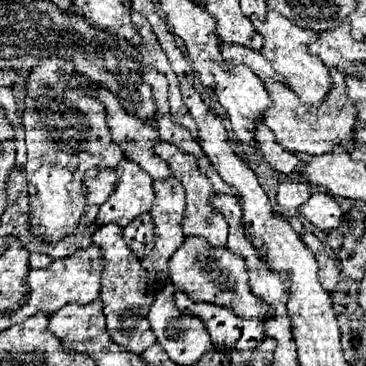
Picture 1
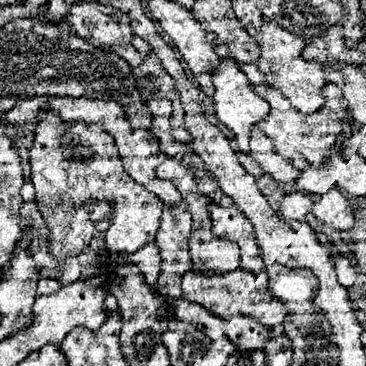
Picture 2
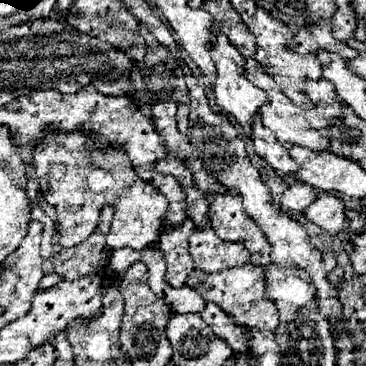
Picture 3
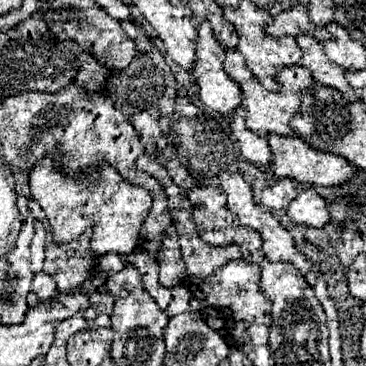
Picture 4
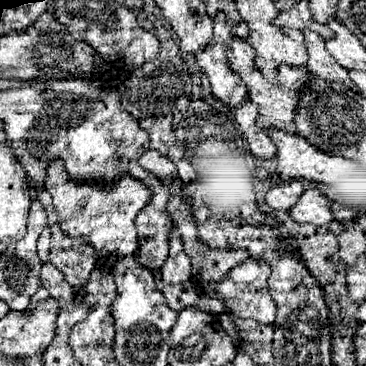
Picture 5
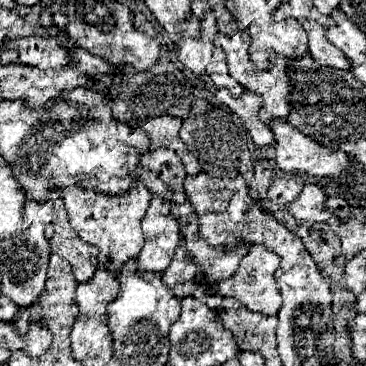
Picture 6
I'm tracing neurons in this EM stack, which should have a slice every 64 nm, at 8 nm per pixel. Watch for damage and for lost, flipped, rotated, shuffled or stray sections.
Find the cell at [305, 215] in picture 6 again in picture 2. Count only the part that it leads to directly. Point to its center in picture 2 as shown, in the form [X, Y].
[333, 209]

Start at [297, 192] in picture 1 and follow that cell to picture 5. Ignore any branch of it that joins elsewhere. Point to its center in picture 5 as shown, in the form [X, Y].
[282, 197]

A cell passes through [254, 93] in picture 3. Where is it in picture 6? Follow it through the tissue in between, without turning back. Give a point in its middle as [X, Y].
[196, 51]

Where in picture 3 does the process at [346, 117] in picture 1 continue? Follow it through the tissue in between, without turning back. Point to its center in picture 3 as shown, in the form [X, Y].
[292, 124]

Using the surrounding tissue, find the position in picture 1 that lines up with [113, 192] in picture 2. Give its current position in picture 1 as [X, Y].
[105, 168]

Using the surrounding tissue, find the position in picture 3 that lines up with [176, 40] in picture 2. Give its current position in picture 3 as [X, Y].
[178, 31]

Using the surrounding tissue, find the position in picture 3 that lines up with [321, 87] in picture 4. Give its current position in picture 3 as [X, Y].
[336, 97]

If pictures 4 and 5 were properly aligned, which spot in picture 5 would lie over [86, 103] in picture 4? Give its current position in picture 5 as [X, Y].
[99, 97]

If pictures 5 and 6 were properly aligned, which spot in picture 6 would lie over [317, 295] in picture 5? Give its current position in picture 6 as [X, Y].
[323, 291]

